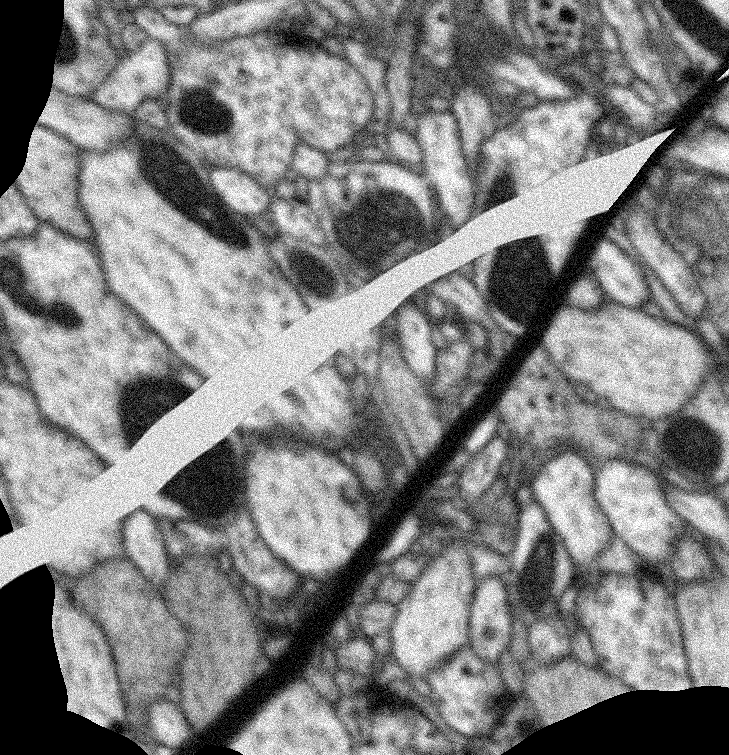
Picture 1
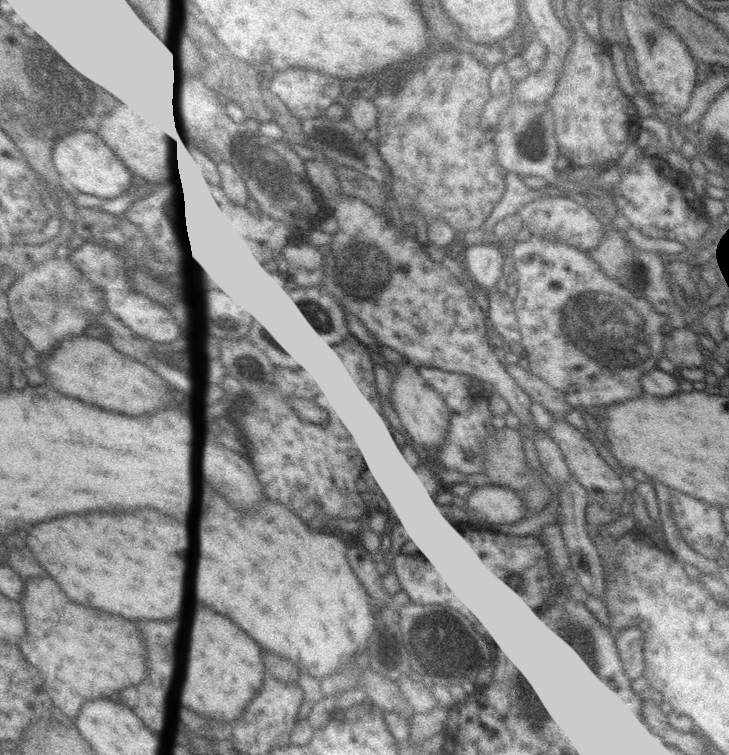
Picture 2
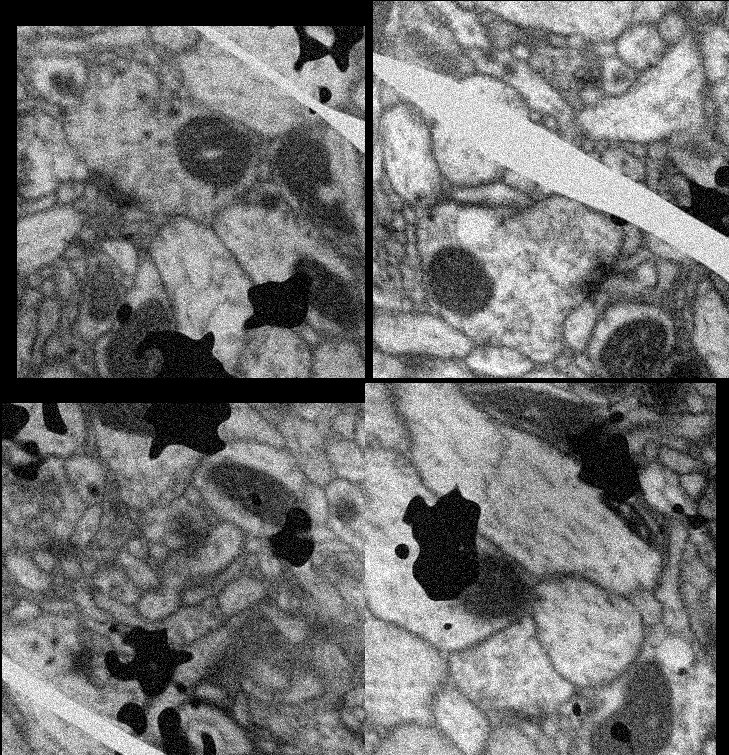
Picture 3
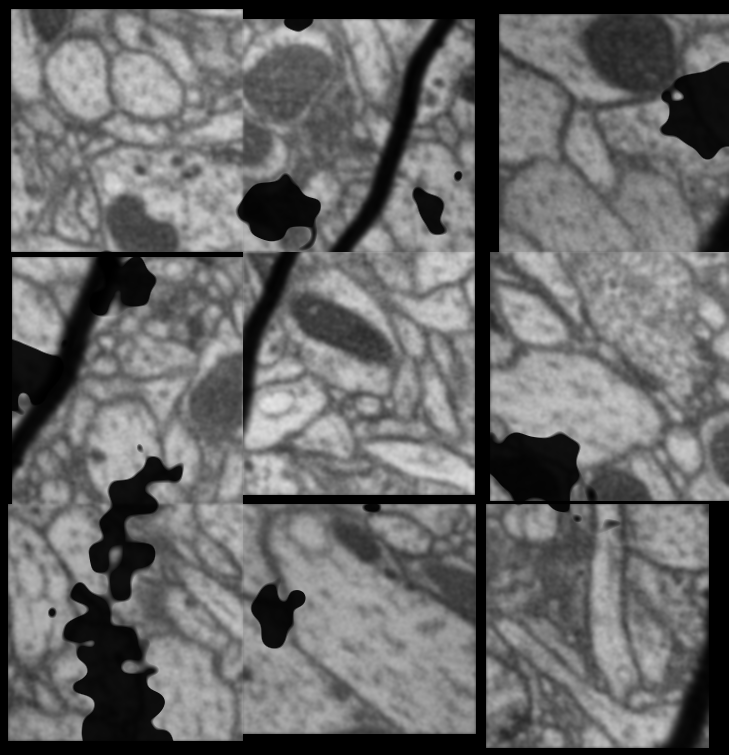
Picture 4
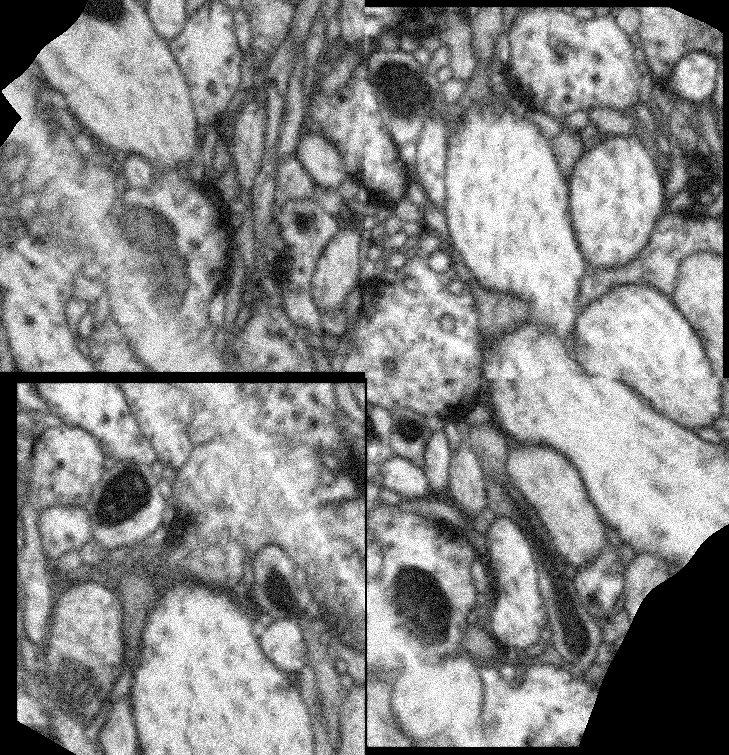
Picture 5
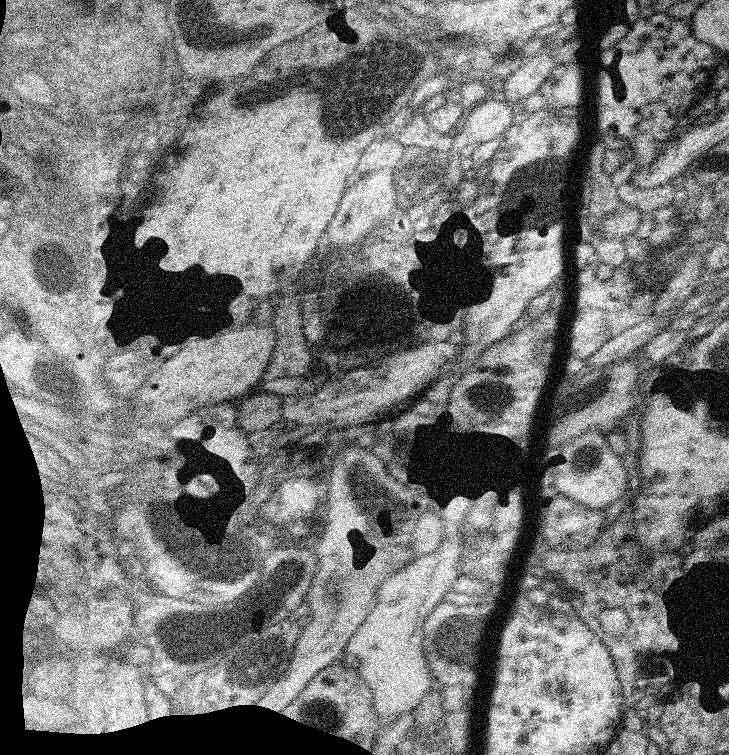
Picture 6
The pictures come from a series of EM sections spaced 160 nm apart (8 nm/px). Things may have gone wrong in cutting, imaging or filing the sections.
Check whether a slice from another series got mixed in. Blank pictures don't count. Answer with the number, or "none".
6

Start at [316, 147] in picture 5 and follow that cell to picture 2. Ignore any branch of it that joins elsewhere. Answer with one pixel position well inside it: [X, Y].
[498, 505]

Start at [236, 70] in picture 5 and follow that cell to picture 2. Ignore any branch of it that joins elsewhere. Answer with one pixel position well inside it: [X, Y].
[700, 524]

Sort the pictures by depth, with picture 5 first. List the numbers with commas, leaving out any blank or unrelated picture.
5, 2, 3, 4, 1

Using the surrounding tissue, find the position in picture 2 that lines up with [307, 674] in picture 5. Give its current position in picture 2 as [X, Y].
[260, 88]

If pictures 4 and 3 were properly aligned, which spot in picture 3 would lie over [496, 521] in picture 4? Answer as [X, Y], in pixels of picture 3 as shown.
[606, 34]

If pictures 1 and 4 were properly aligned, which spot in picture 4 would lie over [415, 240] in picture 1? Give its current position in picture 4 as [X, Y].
[333, 87]

